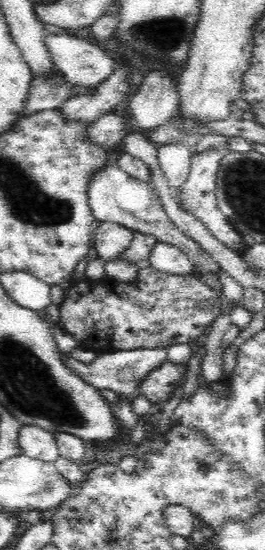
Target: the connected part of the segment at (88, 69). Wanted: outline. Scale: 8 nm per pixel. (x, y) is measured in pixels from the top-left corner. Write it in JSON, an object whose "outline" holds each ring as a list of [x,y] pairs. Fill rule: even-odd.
{"outline":[[[73,32],[45,34],[44,44],[55,66],[72,86],[96,87],[114,72],[114,59],[98,43]]]}

